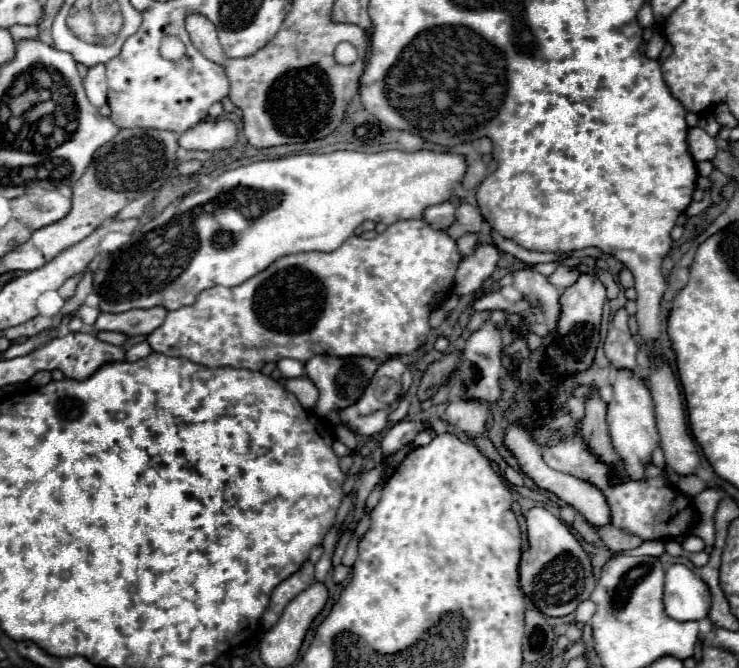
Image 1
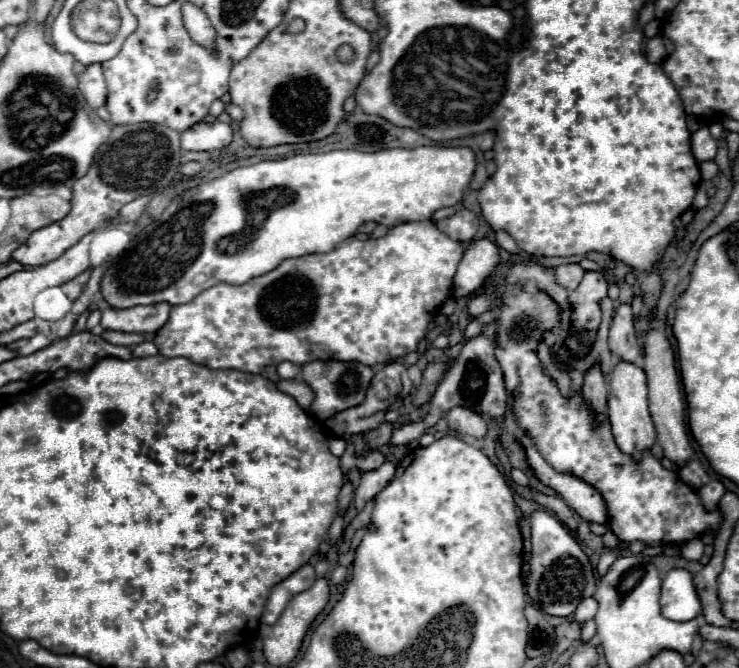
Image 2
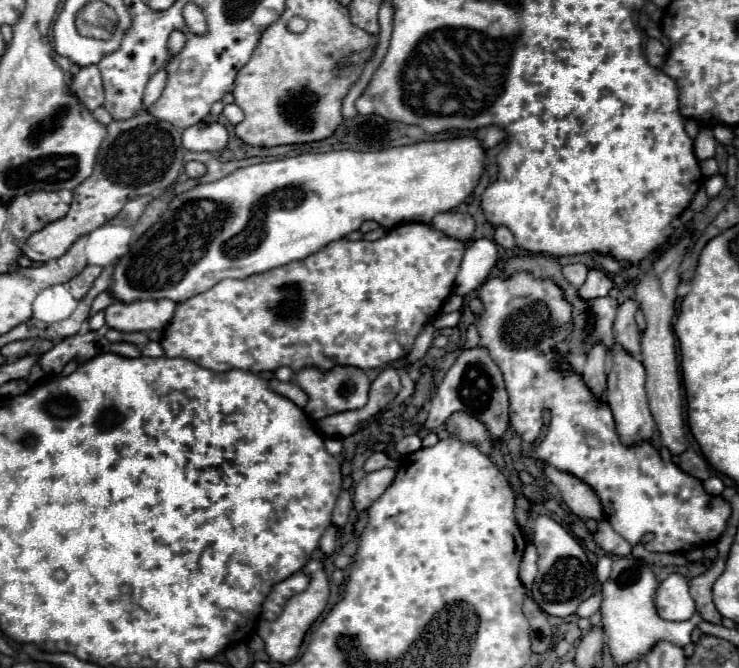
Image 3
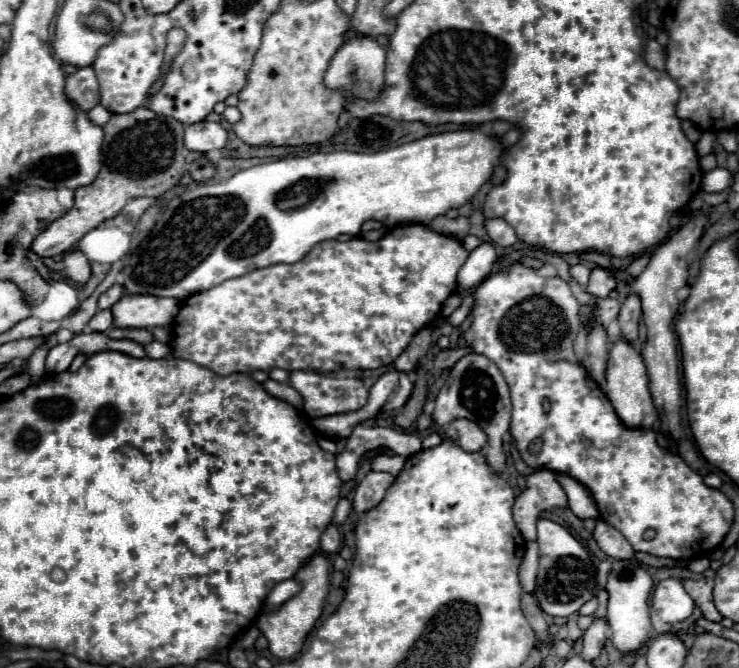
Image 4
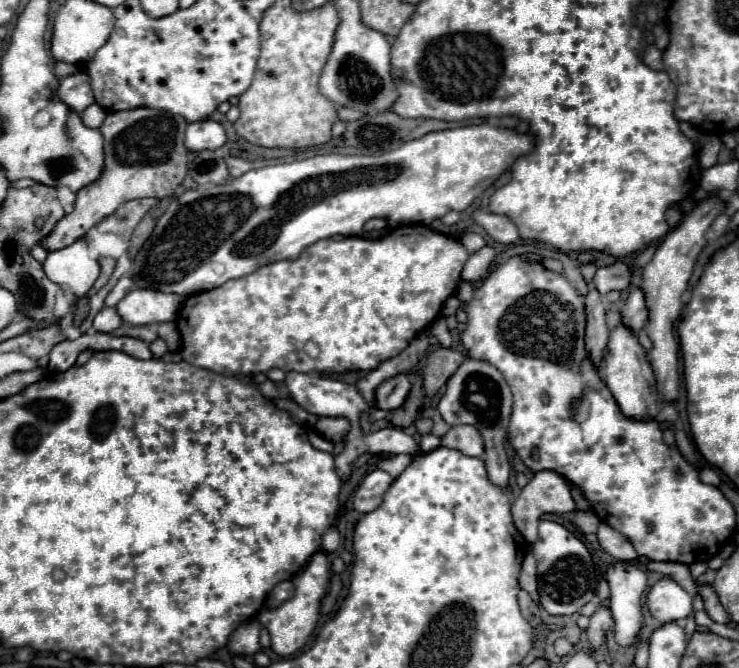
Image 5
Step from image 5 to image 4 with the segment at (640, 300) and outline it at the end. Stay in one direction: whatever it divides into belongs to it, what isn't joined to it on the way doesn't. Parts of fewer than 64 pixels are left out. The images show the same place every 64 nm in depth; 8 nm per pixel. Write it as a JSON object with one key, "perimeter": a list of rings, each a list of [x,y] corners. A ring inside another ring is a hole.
{"perimeter":[[[632,292],[624,300],[624,304],[620,308],[620,316],[618,316],[618,322],[620,322],[620,328],[622,328],[622,336],[632,344],[636,344],[636,340],[638,340],[636,332],[638,332],[640,318],[642,318],[642,302],[640,302],[640,296]]]}

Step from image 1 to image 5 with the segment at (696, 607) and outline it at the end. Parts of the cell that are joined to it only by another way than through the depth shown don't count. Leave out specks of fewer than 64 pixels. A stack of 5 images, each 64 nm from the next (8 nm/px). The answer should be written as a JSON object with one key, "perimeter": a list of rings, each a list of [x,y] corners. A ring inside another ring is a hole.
{"perimeter":[[[662,578],[648,590],[646,606],[660,622],[682,620],[692,612],[692,598],[672,578]]]}

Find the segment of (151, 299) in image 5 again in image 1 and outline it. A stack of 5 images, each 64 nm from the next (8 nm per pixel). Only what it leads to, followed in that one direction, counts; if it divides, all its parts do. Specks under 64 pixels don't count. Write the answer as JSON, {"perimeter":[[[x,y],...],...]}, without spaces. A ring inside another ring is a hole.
{"perimeter":[[[164,306],[134,308],[132,312],[120,312],[120,314],[102,312],[94,328],[97,331],[122,332],[128,336],[148,336],[164,322],[166,314],[168,310]]]}

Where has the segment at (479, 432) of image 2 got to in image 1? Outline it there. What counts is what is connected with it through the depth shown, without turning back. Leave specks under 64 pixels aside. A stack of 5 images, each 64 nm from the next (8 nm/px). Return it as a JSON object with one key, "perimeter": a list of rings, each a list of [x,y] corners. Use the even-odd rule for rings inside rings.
{"perimeter":[[[450,402],[446,408],[446,422],[460,432],[466,432],[472,438],[478,438],[486,432],[488,406],[480,402]]]}

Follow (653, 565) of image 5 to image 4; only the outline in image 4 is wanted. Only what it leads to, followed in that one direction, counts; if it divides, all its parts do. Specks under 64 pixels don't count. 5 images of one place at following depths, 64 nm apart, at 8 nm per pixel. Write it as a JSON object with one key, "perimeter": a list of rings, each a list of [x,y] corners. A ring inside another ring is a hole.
{"perimeter":[[[700,578],[700,580],[682,580],[686,592],[692,596],[692,600],[700,606],[704,618],[712,622],[722,622],[722,614],[714,606],[712,590],[714,590],[714,580],[712,578]]]}

